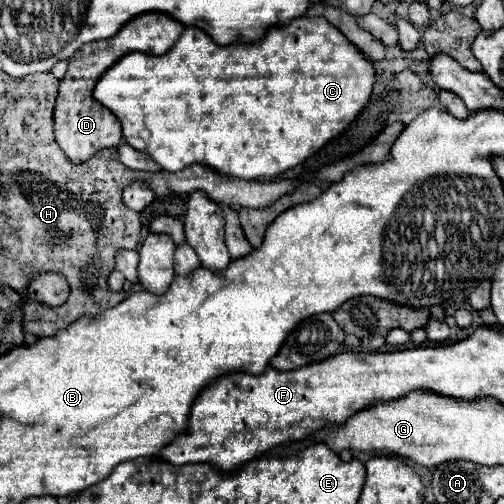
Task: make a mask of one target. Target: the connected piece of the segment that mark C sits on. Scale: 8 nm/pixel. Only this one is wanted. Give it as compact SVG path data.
M302 16L288 26L272 28L258 44L218 46L202 30L184 28L176 46L162 56L126 54L100 76L92 96L120 120L126 144L146 152L168 172L198 162L240 180L270 180L316 154L370 100L374 68L356 50L322 16Z

